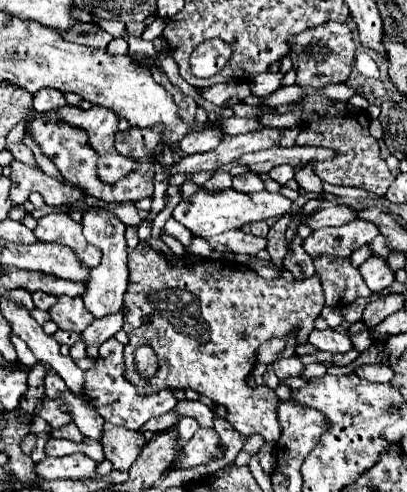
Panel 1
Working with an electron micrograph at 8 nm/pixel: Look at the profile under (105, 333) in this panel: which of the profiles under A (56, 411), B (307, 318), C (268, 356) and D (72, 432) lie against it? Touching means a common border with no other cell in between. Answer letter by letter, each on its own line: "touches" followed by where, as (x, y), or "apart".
A: apart
B: touches (123, 317)
C: apart
D: apart

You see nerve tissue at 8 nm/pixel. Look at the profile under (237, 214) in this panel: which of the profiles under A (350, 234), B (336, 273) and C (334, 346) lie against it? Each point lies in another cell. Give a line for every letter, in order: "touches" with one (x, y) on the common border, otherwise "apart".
A: apart
B: apart
C: apart

